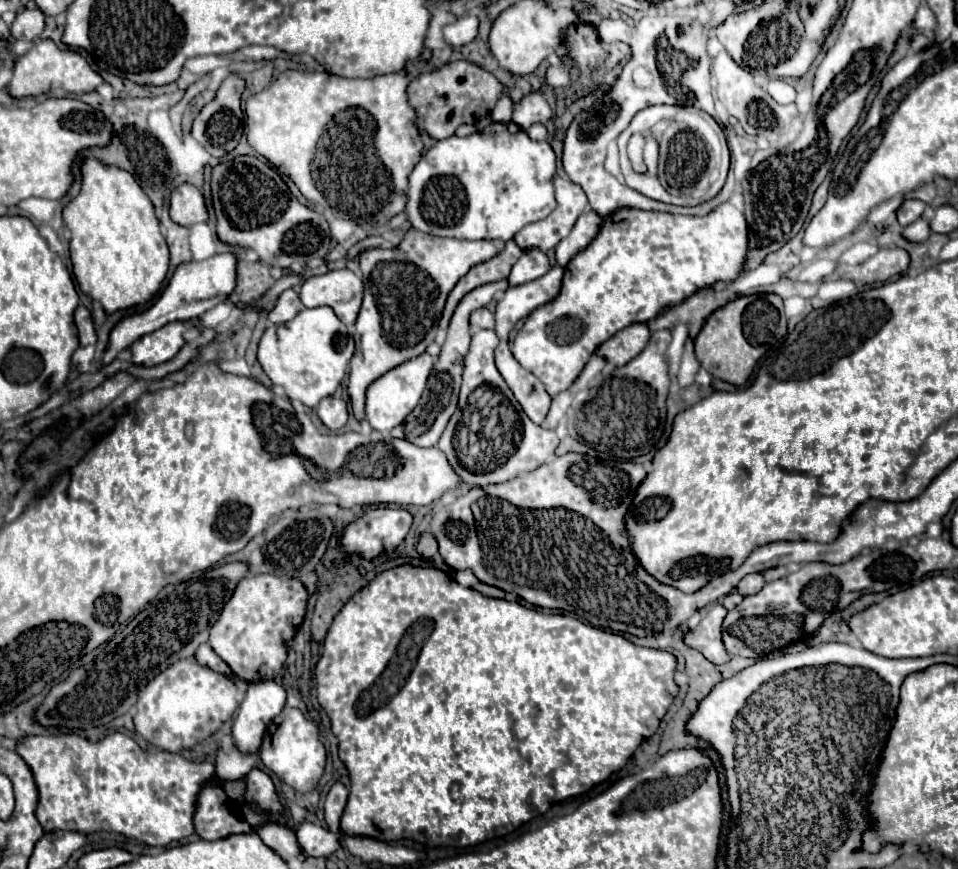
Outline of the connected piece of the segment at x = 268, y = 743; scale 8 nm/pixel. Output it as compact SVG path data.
M286 706L264 736L264 742L260 746L260 760L268 770L272 770L284 784L292 786L296 792L314 790L326 766L326 748L320 742L318 726L302 710Z

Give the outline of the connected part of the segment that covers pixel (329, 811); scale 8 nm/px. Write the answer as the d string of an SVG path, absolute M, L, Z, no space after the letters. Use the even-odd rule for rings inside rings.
M336 782L330 788L324 802L324 818L326 818L326 824L328 824L330 832L340 832L340 818L342 818L346 800L348 800L346 786L342 782Z

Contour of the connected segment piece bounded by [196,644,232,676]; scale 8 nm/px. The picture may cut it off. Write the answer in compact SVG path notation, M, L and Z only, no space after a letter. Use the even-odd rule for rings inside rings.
M202 644L198 650L196 650L196 660L200 662L200 664L204 664L204 666L208 666L208 668L212 668L212 670L216 670L216 672L222 672L222 674L226 674L226 676L230 676L232 674L232 670L230 670L230 666L208 646L208 644Z

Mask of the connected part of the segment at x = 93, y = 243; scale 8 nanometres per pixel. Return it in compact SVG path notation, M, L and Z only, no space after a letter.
M84 158L80 172L80 194L62 208L62 220L72 232L70 256L80 288L92 300L100 300L106 312L148 302L160 290L170 260L150 198L146 198L136 178L118 166Z

